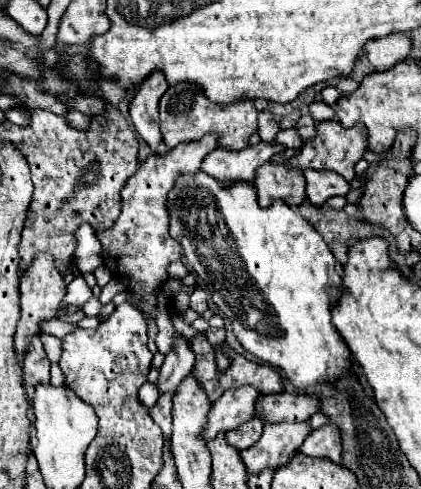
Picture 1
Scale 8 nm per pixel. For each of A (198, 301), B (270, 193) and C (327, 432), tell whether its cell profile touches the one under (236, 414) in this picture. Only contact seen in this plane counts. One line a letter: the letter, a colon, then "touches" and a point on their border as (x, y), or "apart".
A: apart
B: apart
C: apart

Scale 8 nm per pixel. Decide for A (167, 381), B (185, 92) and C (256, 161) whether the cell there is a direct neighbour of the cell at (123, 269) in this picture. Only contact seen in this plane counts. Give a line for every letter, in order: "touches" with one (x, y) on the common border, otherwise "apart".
A: touches (174, 346)
B: touches (198, 140)
C: touches (206, 156)

